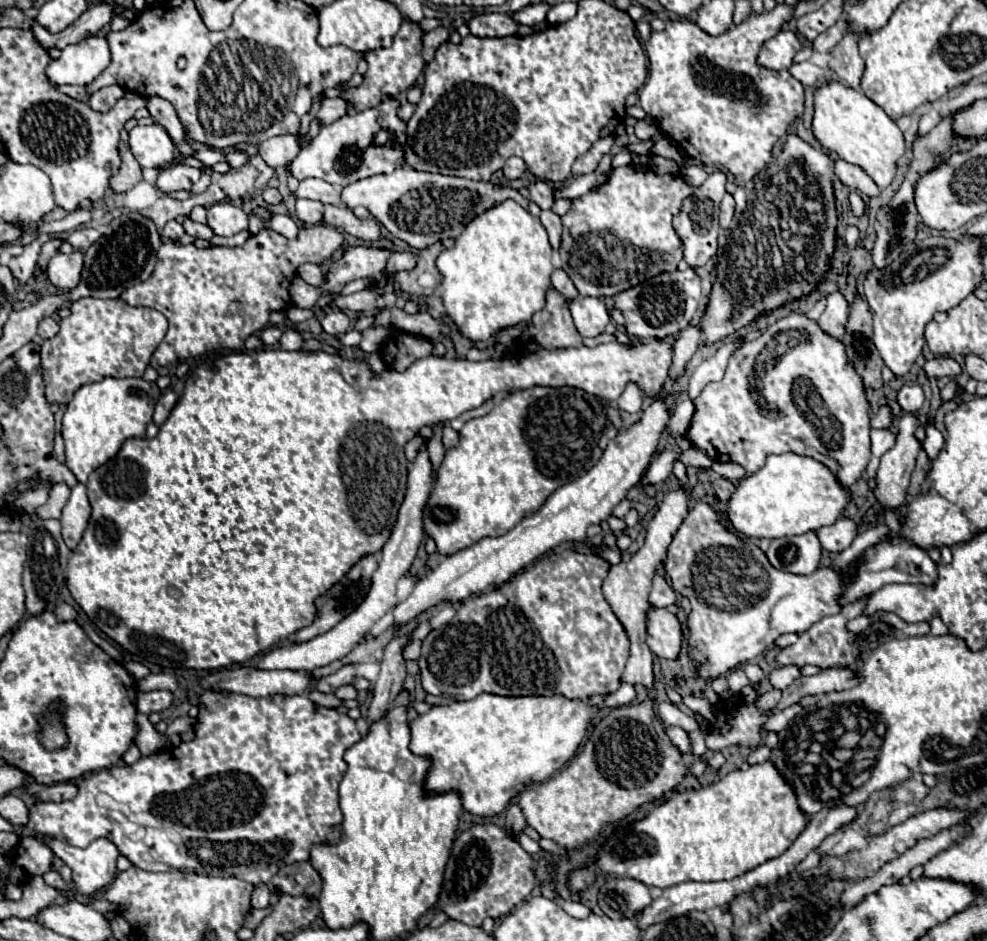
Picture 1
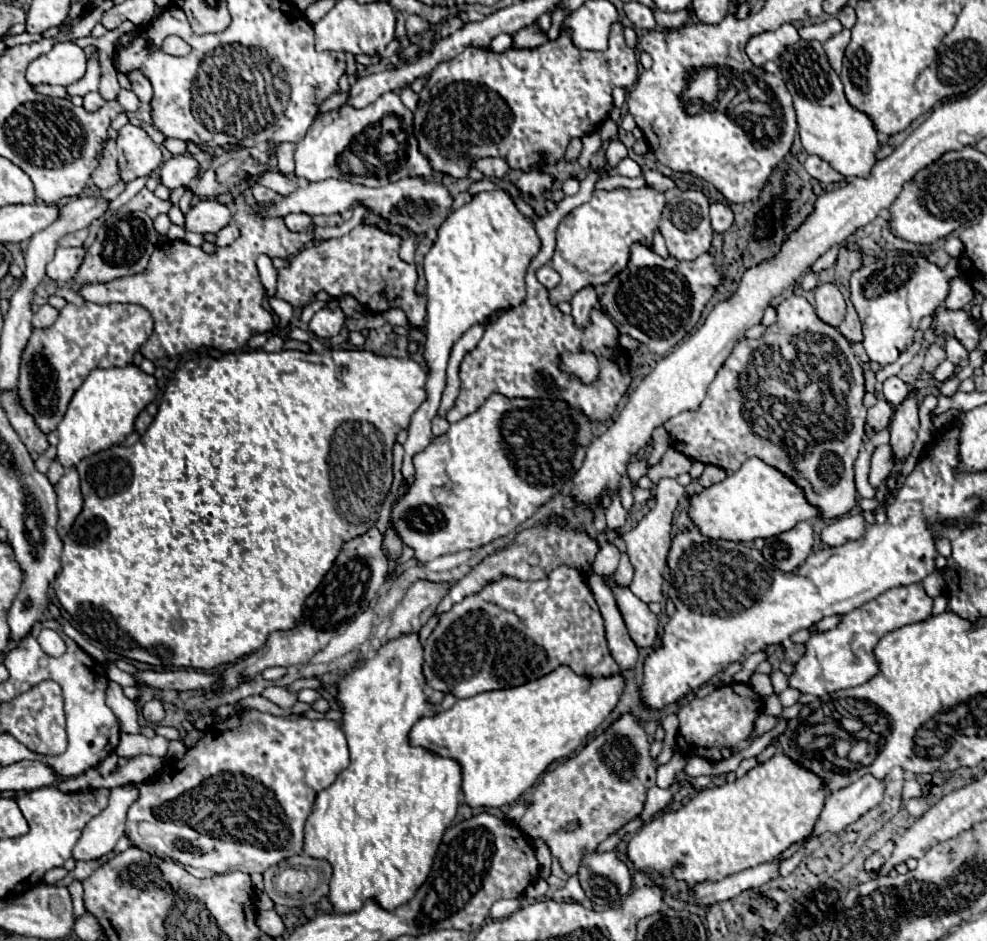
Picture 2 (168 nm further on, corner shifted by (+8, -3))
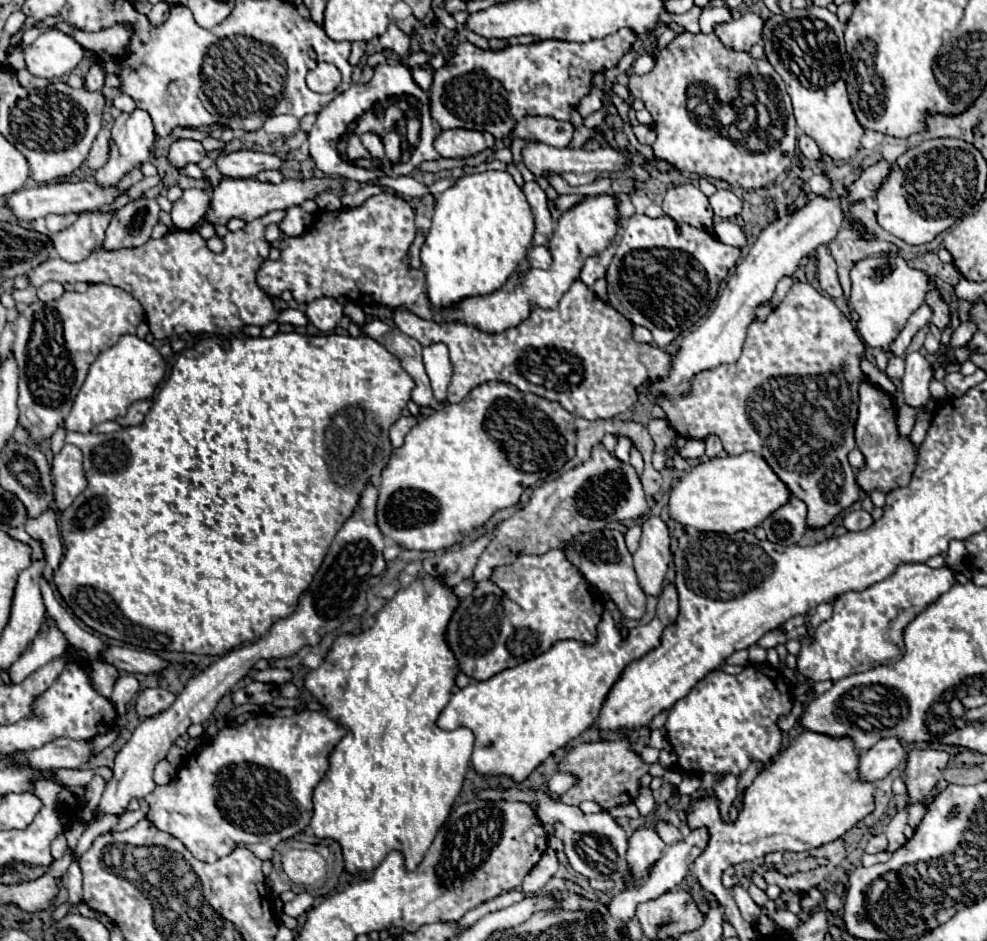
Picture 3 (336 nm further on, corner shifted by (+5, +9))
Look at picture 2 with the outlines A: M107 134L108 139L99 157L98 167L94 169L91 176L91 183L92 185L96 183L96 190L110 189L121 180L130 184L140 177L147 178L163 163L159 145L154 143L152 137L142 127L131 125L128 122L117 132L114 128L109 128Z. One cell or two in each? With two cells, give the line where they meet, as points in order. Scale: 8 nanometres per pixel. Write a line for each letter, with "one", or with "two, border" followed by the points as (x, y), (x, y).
A: two, border (117, 132), (115, 137), (116, 164), (121, 179)

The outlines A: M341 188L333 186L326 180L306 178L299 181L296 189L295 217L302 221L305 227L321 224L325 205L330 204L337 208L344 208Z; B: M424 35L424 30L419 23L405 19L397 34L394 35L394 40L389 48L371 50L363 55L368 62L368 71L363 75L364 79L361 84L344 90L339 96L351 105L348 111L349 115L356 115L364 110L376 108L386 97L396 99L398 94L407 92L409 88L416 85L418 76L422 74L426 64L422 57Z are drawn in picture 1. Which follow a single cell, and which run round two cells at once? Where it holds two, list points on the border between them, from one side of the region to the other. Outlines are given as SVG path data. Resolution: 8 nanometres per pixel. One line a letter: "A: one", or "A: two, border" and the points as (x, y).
A: two, border (297, 199), (299, 197), (318, 199), (324, 205)
B: one

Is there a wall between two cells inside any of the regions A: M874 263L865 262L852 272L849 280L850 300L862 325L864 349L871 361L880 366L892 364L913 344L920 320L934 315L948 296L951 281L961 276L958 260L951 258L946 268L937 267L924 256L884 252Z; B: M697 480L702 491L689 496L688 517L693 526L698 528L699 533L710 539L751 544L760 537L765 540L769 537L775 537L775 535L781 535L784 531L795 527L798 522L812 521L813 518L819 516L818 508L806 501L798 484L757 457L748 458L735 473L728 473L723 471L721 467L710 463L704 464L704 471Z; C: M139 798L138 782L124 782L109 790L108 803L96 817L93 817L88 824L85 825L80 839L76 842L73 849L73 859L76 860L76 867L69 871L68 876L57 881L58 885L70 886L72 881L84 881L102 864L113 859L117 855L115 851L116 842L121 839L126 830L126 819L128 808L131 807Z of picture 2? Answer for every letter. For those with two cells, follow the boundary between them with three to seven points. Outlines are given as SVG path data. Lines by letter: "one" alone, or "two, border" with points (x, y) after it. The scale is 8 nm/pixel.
A: one
B: two, border (728, 473), (718, 482), (713, 482), (702, 488)
C: two, border (114, 850), (110, 850), (104, 856), (95, 860), (81, 860), (77, 862)

